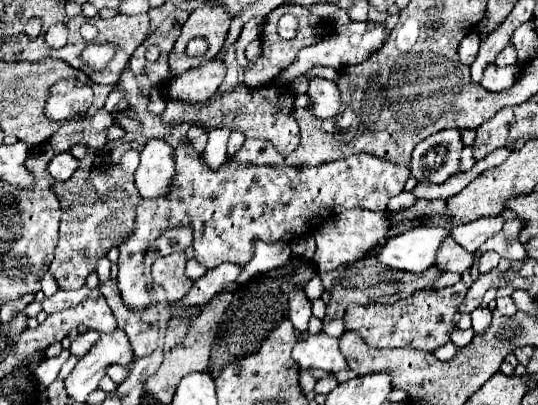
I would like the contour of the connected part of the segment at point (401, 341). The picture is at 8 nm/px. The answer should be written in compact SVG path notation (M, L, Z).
M458 281L456 285L444 291L416 291L408 299L400 299L392 305L372 303L372 305L352 305L344 315L346 331L356 331L362 341L370 347L412 347L426 353L442 347L450 341L452 331L456 329L454 313L466 297L466 285Z

